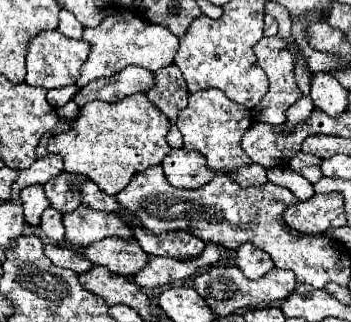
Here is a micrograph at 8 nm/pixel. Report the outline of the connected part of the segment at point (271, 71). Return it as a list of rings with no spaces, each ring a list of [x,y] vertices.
[[[262,37],[256,45],[254,45],[254,55],[258,57],[258,65],[266,71],[268,81],[270,81],[270,89],[268,93],[262,97],[262,101],[258,103],[258,107],[252,109],[252,119],[254,121],[262,121],[268,125],[280,125],[284,123],[284,113],[286,109],[298,101],[302,97],[296,81],[294,81],[294,57],[288,53],[288,45],[282,37]]]

